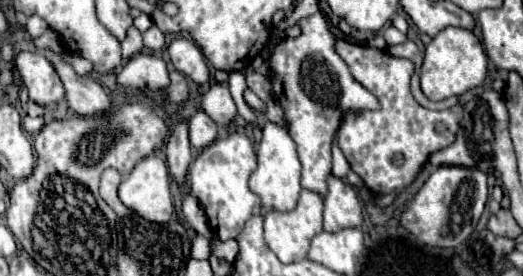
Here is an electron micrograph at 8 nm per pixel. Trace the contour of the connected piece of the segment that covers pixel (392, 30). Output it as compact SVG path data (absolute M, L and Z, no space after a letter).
M390 25L390 27L386 27L382 35L384 35L384 39L386 39L386 43L388 43L388 45L398 45L398 43L404 43L404 41L408 39L402 31L398 31L398 29L396 29L396 27L392 27L392 25Z

